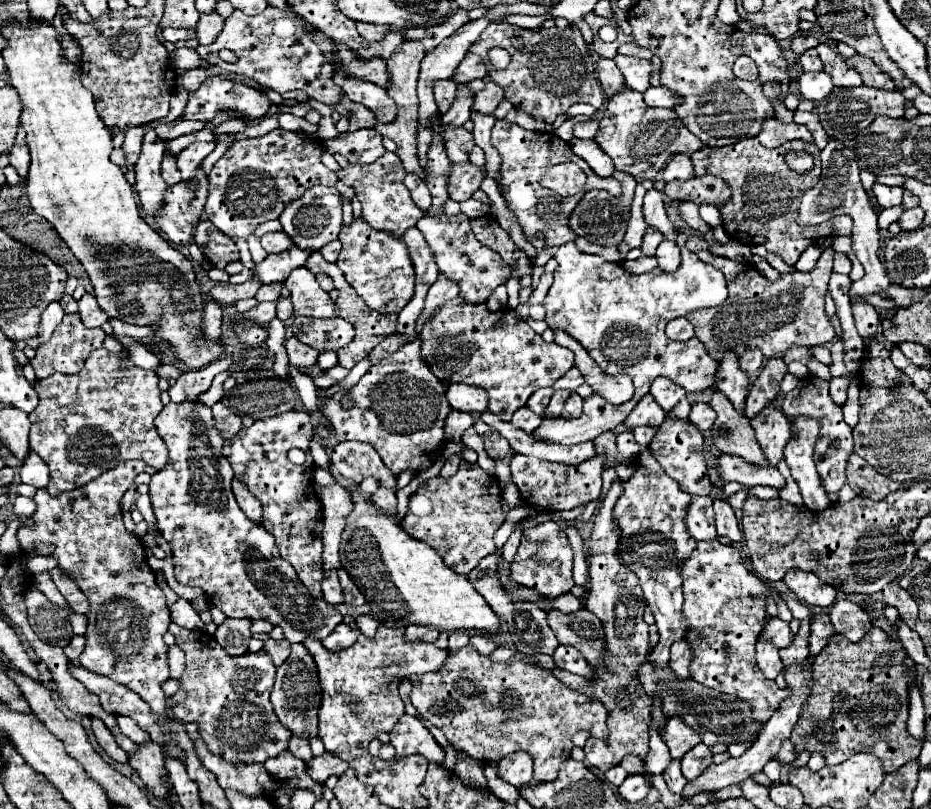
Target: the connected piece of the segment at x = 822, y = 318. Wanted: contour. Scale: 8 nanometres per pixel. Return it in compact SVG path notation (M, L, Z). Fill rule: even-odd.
M690 235L686 241L686 249L690 249L692 253L696 253L702 261L714 265L716 269L720 269L726 275L728 281L728 301L724 301L724 305L718 307L710 307L710 309L702 309L696 313L688 313L686 319L694 325L696 331L696 339L706 347L708 355L714 361L720 361L720 357L724 357L724 353L734 351L738 357L744 355L748 349L760 349L764 353L764 357L782 357L784 351L790 345L804 345L804 347L814 347L814 345L824 345L828 341L834 339L834 329L830 325L830 319L824 311L824 295L828 291L828 279L832 273L832 257L834 257L834 249L826 247L816 263L816 267L808 273L784 273L780 281L768 281L764 275L760 275L752 263L748 261L732 261L728 257L718 257L710 251L710 243L700 237L700 235Z

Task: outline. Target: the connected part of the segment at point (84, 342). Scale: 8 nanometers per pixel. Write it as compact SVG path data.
M78 313L64 315L62 323L54 329L52 337L36 349L36 357L30 361L30 365L36 371L36 379L46 379L52 373L66 373L66 375L78 373L84 367L84 361L88 359L88 355L102 347L104 337L106 337L104 329L100 329L100 327L96 327L96 329L84 327L84 323L80 321Z

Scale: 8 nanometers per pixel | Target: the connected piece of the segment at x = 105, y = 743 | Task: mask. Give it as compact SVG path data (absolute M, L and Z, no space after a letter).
M92 719L92 733L94 733L98 745L100 745L114 761L118 761L118 763L126 763L126 761L128 761L128 755L116 745L112 733L106 729L106 725L104 725L100 719Z

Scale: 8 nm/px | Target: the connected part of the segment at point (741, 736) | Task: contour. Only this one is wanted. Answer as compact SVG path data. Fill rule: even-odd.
M646 659L640 667L640 683L644 685L644 691L654 697L658 695L664 703L666 715L680 715L700 737L702 743L712 747L716 743L748 743L754 739L760 731L760 723L752 721L752 705L746 701L740 701L738 697L708 689L696 681L680 681L670 669L656 669Z

